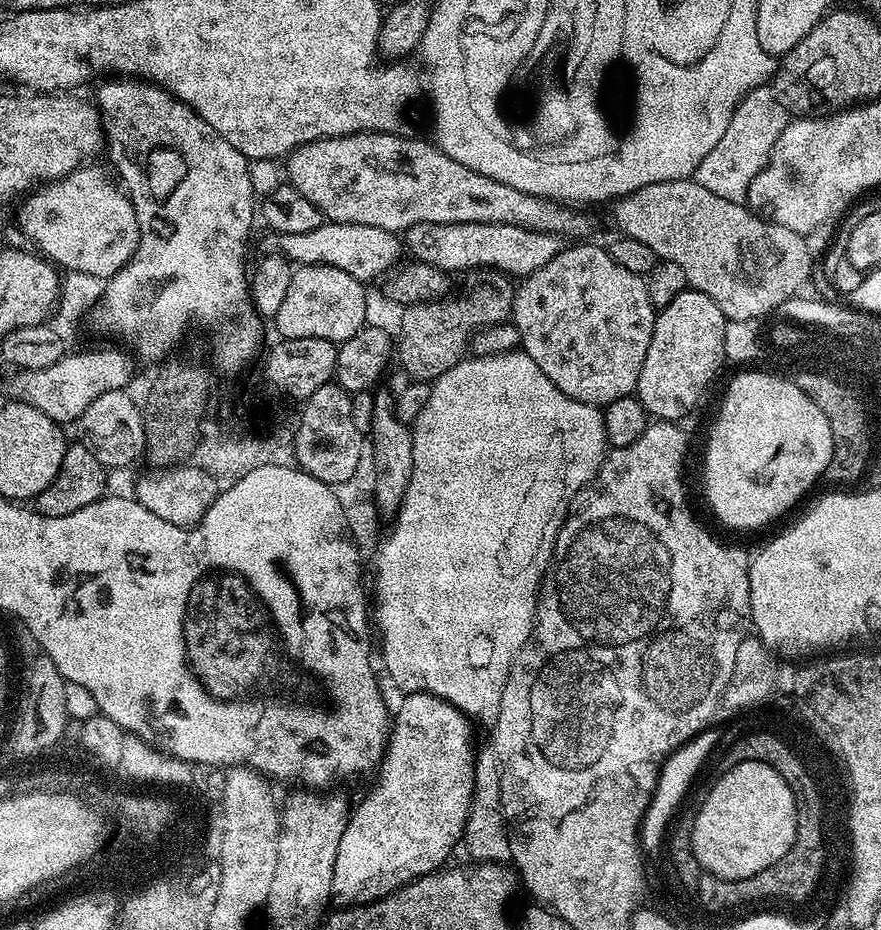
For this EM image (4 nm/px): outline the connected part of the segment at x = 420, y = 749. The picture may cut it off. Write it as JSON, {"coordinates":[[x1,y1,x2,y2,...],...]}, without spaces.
{"coordinates":[[409,692,403,699,390,724,388,746,374,776,376,785,365,794,357,808,355,805,351,809,346,830,342,830,342,842,338,842,330,897,337,909,372,904,396,892,402,885,437,871,449,863,452,847,461,843,464,834,476,785,478,752,475,747,472,749,473,721,450,702,429,692]]}

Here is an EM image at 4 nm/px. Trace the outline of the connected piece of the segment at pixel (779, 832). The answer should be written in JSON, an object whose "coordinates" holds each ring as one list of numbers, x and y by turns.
{"coordinates":[[746,761,740,765,734,766,728,771,721,771,720,777,716,780,716,785,709,790,704,796,704,801,700,804,700,809,695,809,694,819,692,823,692,853,696,856,696,863,709,877,716,880,736,880,750,878,751,875,758,874,764,870,764,864,771,866,772,860,776,860,776,856,780,856,780,852,787,852,791,846,788,845,788,840,792,840,792,821,794,821,794,794,791,792,786,781,782,778,778,771,774,770,773,766,763,764,760,761]]}

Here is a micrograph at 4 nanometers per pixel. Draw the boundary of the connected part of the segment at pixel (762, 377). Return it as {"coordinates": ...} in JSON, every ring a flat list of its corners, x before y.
{"coordinates":[[744,370,742,372,743,373,741,374,741,376,736,376,733,378,732,381,729,382,728,389,726,389,724,392,724,401,722,401,720,404,720,413,717,414,716,421,714,421,712,424,712,433,710,433,708,436,708,445,706,445,704,448,704,496,706,499,708,499,708,504,710,507,712,507,713,514,716,515,717,518,720,519,726,527,764,528,767,526,768,523,771,522,771,520,778,519,779,516,783,514,783,512,790,511,791,508,794,507,795,504,798,503,799,500,802,499,803,496,806,495,807,492,815,486,816,479,818,479,819,476,823,477,825,473,827,473,828,463,832,461,832,431,830,430,830,422,826,422,826,414,821,414,821,412,818,410,818,406,816,405,816,403,814,403,814,401,809,398,809,396,807,396,804,391,797,390,796,388,791,388,789,385,780,380,771,380,768,374,754,374,749,370]]}

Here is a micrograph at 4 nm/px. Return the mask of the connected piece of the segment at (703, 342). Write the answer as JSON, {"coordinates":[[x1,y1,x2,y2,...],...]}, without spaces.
{"coordinates":[[685,290,670,306,657,311,650,350,646,350,646,362,642,362,635,391,649,417,660,422,680,422,687,412,695,410,720,363,725,363,727,325,718,302,695,290]]}

